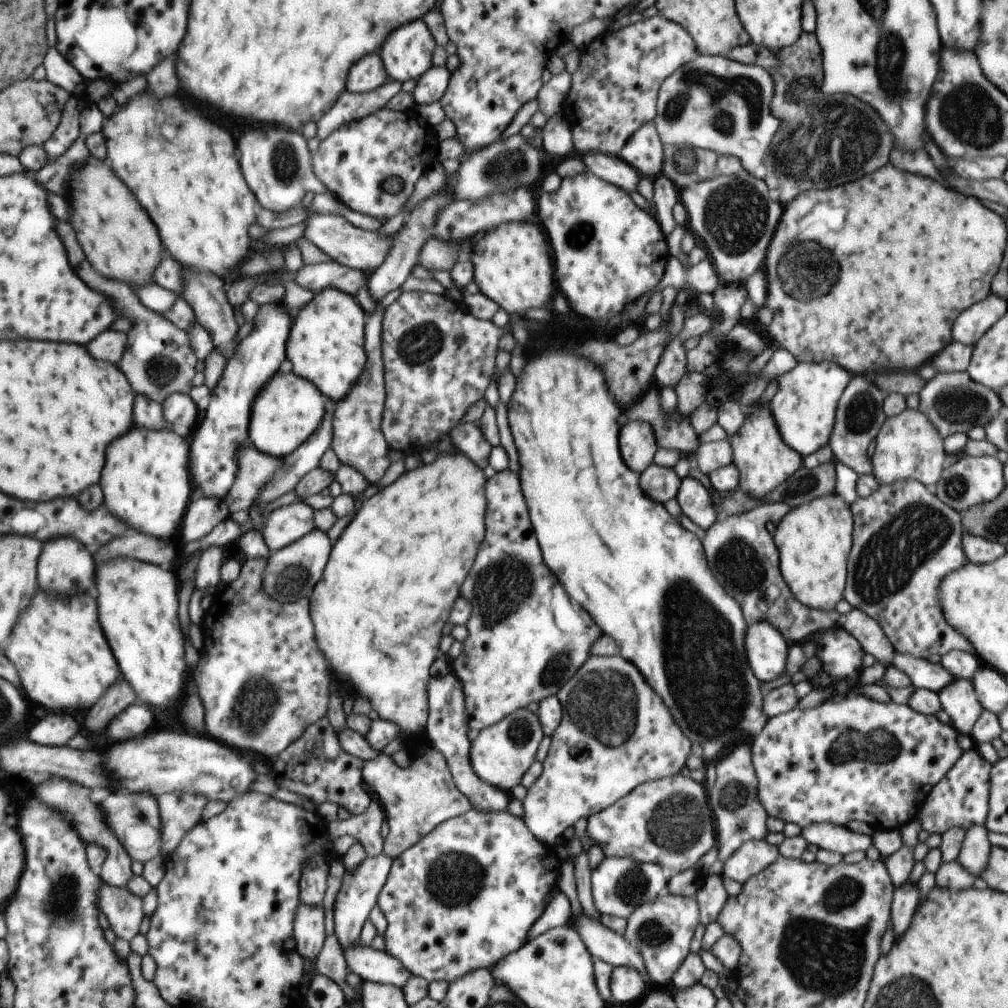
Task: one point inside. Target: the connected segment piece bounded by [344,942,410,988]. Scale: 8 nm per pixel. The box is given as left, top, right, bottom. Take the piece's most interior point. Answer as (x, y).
(369, 964)

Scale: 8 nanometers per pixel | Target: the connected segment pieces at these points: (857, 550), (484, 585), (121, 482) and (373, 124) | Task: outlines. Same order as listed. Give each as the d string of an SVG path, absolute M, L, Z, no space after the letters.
M901 479L893 481L889 484L879 482L877 488L869 496L865 498L856 497L850 504L853 509L852 518L857 518L857 530L852 530L852 534L857 534L857 538L852 538L853 543L853 558L849 558L849 586L844 586L845 600L852 606L853 609L864 612L869 618L872 618L878 627L883 631L885 638L891 643L891 646L898 653L907 653L908 655L924 658L931 654L948 653L950 650L969 651L975 653L972 644L956 630L944 618L943 610L941 610L941 602L939 600L939 586L943 582L943 578L951 572L963 566L963 548L959 546L959 534L961 534L961 525L959 524L958 512L953 512L950 506L936 497L932 489L927 488L924 484L913 479Z
M504 469L496 473L490 471L489 486L485 486L485 498L489 498L489 514L484 514L485 542L481 541L481 554L477 554L477 566L473 566L473 574L469 574L469 578L465 578L465 586L461 586L461 597L471 605L469 618L464 624L467 636L465 640L461 641L462 649L460 653L450 662L451 672L458 678L462 688L464 713L466 714L466 723L470 734L477 733L482 728L487 728L487 726L499 722L506 714L512 713L514 710L523 709L529 702L543 701L544 698L557 694L561 686L588 660L589 656L591 656L591 648L595 644L595 640L601 636L601 630L591 620L591 616L581 606L573 604L567 598L565 590L561 588L561 584L549 572L547 564L541 558L543 555L541 554L536 535L533 534L532 526L529 524L529 514L527 508L525 508L525 502L521 498L521 492L519 492L517 476L512 471L509 471L509 469Z
M135 424L135 430L109 446L109 462L105 464L101 480L109 510L143 534L165 540L171 538L181 524L193 494L191 462L192 443L186 434L169 427L148 429Z
M383 107L381 110L368 114L362 119L354 120L340 126L324 141L321 141L319 150L314 152L312 155L313 170L316 172L316 175L327 185L327 188L332 193L335 193L336 196L350 209L353 209L353 212L367 215L380 221L386 221L388 218L391 218L391 216L395 216L408 201L413 189L415 189L417 179L422 175L422 173L426 172L429 168L435 167L437 163L439 163L436 159L438 143L442 141L437 140L437 126L439 126L439 124L441 124L441 122L434 126L427 126L425 124L425 119L417 115L417 108L416 110L411 109L410 111L405 112L391 112L388 108Z

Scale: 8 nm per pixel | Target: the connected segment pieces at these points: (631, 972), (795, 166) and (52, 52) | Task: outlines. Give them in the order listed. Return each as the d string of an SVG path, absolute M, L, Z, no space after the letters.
M612 967L609 988L613 1004L627 1006L637 1002L647 992L646 987L644 977L632 967Z
M801 32L798 40L791 46L773 51L778 59L778 65L771 70L774 93L777 93L777 98L773 98L773 114L781 118L781 134L777 134L773 150L767 150L760 175L768 183L770 192L775 194L783 205L793 201L801 192L830 188L833 182L845 184L881 168L883 164L887 164L887 154L891 150L892 132L869 104L847 94L825 96L821 92L824 71L820 52L819 40L814 32Z
M52 46L48 50L43 65L46 70L45 78L72 94L77 84L86 81L86 78L77 70L77 67L73 66L71 61L66 56L63 56L56 46Z

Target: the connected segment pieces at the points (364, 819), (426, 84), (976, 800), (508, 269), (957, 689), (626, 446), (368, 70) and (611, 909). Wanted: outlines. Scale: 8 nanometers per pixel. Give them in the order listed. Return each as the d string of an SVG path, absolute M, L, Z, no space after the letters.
M377 800L369 802L361 814L350 819L337 818L328 824L326 833L331 840L339 836L353 836L365 849L367 855L377 854L382 850L381 825L384 823L384 812Z
M435 65L420 74L411 93L414 104L437 102L446 91L449 77L450 72L444 66Z
M975 747L965 751L956 764L937 782L928 800L921 807L921 828L931 833L942 833L951 827L961 827L966 831L972 824L984 824L987 812L989 771L991 764L985 761Z
M511 221L498 224L490 229L484 229L475 236L473 252L468 255L468 260L473 266L472 280L477 284L479 292L489 300L498 304L508 315L522 312L527 308L539 308L547 298L553 294L553 268L547 252L547 244L535 224L526 221Z
M953 679L936 693L940 708L949 716L950 722L962 735L969 735L973 723L982 711L974 688L967 679Z
M629 421L620 427L619 449L625 464L631 470L643 473L653 464L652 458L657 450L651 424Z
M369 54L369 58L361 58L357 66L353 66L349 74L348 89L352 93L364 93L384 85L389 80L384 71L381 59L377 54Z
M603 857L594 869L590 870L590 889L595 910L600 915L613 915L626 919L639 905L653 901L657 892L665 888L667 876L657 863L634 861L631 857Z

